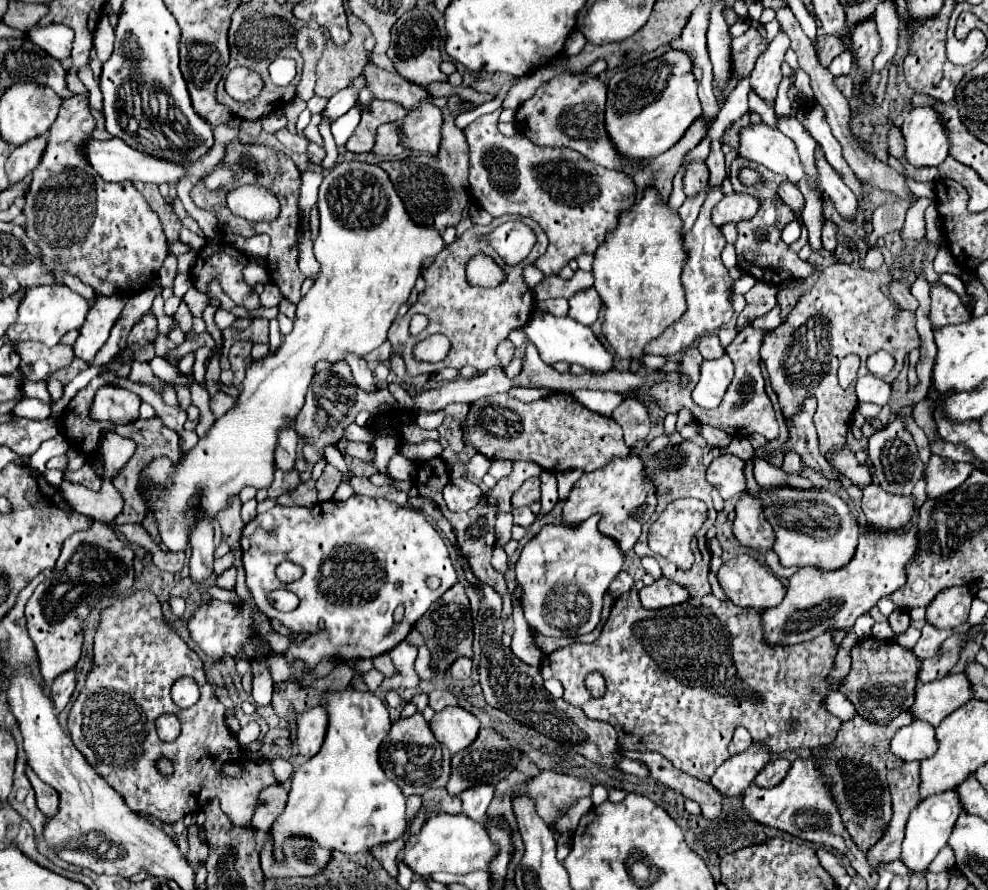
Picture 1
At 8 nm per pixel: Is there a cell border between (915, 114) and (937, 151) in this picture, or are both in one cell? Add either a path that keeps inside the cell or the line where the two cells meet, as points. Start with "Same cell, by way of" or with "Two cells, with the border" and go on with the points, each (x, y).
Same cell, by way of (919, 135)

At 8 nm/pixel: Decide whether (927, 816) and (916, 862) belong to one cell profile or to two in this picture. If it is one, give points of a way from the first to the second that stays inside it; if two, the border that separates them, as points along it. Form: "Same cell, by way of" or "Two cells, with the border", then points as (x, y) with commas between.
Same cell, by way of (918, 839)

